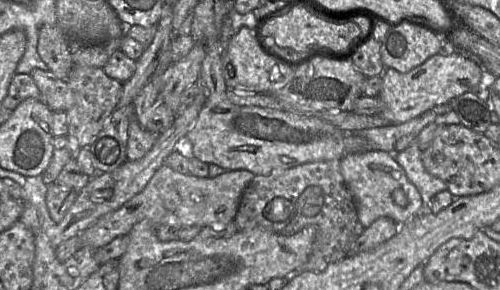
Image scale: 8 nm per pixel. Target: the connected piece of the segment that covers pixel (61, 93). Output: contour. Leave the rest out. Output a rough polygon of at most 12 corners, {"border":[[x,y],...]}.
{"border":[[41,69],[29,75],[53,112],[66,112],[74,97],[66,79]]}

